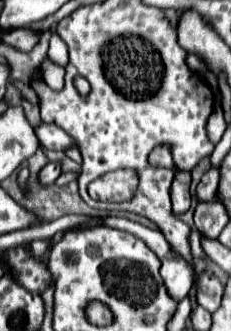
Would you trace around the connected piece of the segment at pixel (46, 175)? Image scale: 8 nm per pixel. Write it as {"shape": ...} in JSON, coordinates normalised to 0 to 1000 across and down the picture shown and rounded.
{"shape":[[[203,492],[203,498],[169,517],[160,547],[169,547],[177,559],[229,559],[255,529],[264,529],[264,505],[255,505],[247,492]]]}

